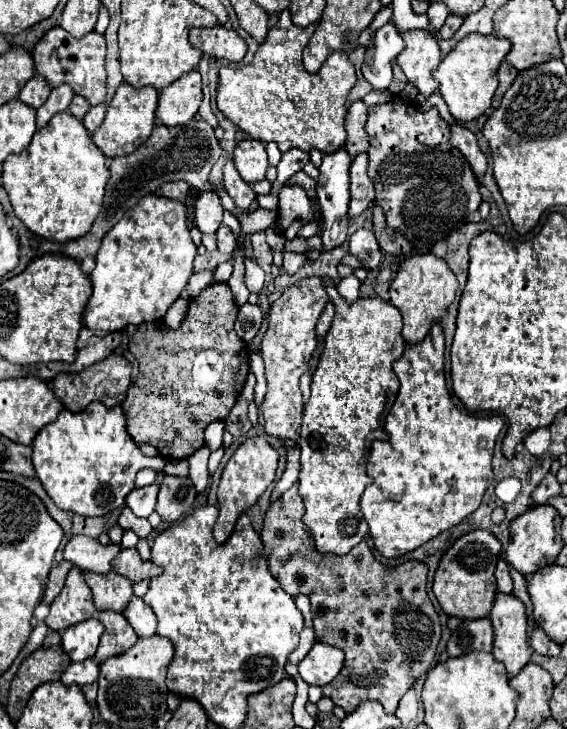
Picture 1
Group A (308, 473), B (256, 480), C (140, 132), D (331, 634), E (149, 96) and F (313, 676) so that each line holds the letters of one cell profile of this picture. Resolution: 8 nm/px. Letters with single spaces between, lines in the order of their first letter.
A
B
C E
D
F

